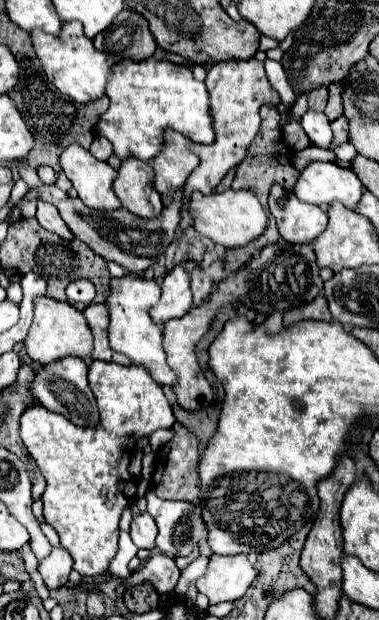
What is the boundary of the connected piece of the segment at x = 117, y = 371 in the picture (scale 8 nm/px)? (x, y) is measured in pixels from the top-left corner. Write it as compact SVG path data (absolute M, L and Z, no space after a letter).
M94 360L90 362L88 380L100 412L100 420L96 426L76 426L70 420L62 418L62 414L50 412L42 404L32 404L20 416L20 436L48 484L42 496L46 522L58 532L60 544L70 552L74 570L80 576L100 576L108 572L108 564L118 550L118 520L122 516L122 510L136 498L138 480L128 472L130 456L138 440L136 434L150 436L154 430L172 428L174 412L162 392L162 386L156 384L144 368Z

